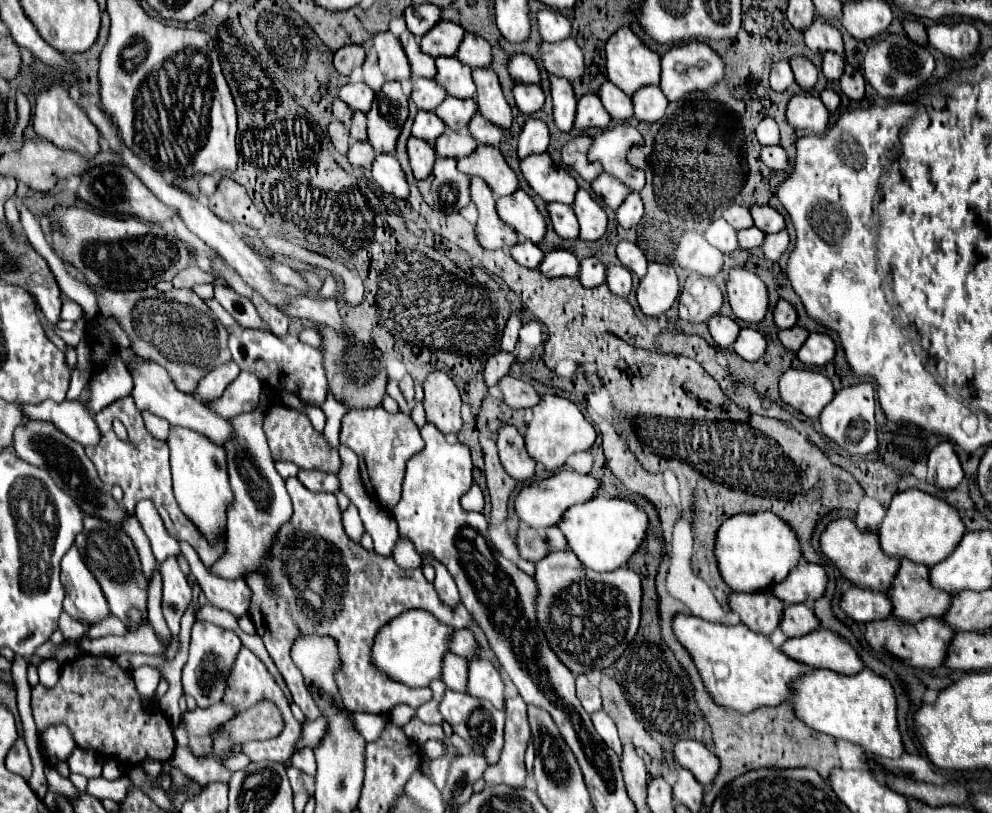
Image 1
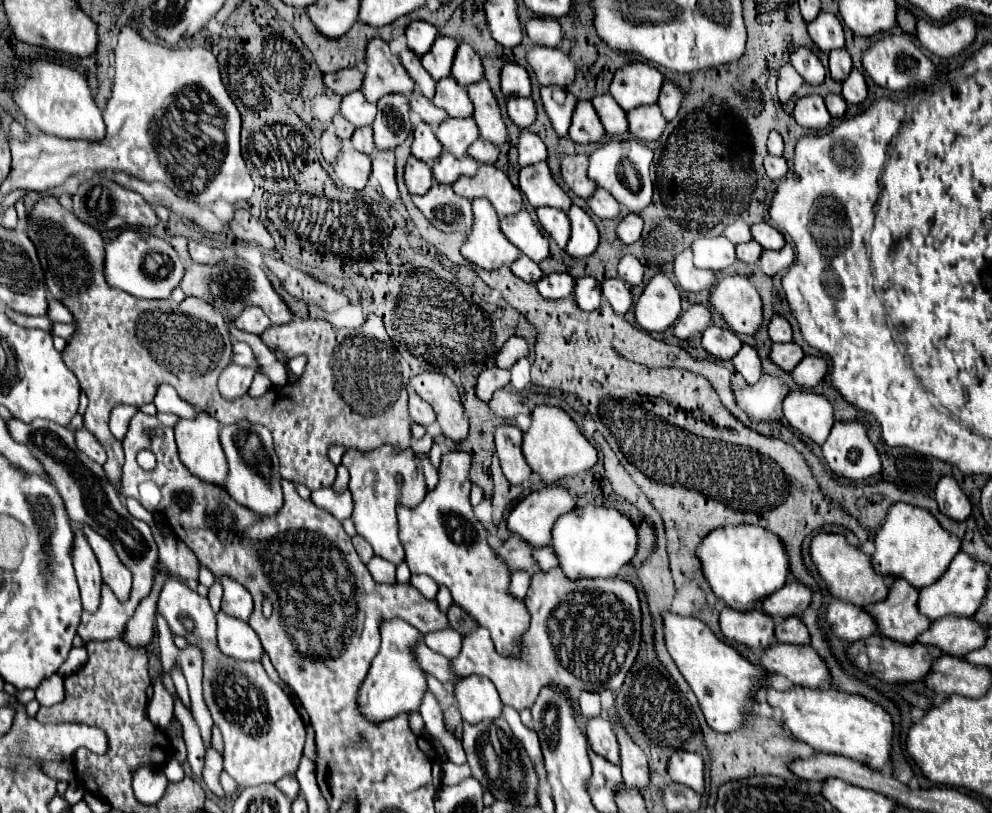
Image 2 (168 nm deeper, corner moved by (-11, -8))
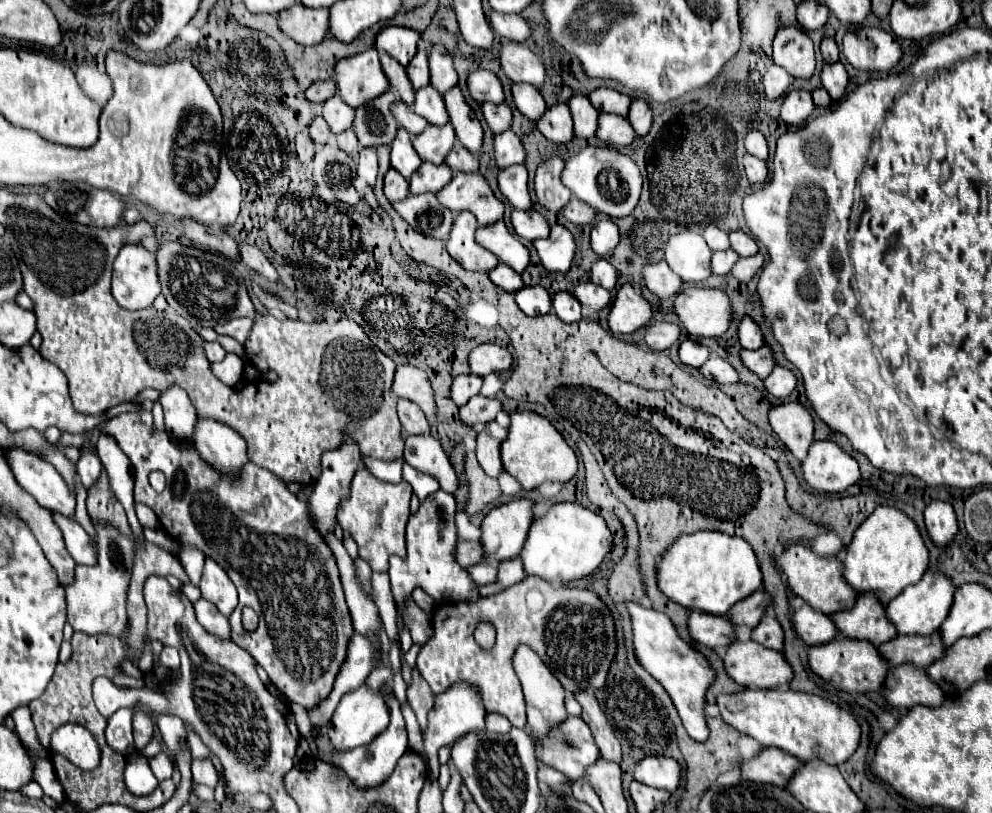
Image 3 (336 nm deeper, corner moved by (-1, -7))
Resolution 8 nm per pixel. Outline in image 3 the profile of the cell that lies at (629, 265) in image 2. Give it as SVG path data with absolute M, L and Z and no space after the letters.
M598 259L590 269L590 281L604 287L604 289L608 289L608 291L614 289L616 279L618 279L618 273L606 259Z

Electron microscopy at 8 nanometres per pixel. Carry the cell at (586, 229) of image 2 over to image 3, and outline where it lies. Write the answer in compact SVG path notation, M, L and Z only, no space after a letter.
M552 225L550 235L546 239L532 241L532 245L546 271L566 273L570 269L576 243L574 243L572 233L566 227Z

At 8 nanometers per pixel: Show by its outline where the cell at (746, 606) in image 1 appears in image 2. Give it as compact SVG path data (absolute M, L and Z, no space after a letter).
M720 606L720 628L728 640L736 640L748 648L768 648L768 644L776 640L774 618L762 610L740 612Z

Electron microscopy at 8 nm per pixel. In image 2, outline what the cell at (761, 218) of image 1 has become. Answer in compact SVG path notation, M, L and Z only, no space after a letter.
M758 222L758 224L754 224L754 226L752 226L752 238L754 238L758 244L762 244L764 250L780 250L780 248L786 244L784 236L782 236L774 226L770 226L768 222Z

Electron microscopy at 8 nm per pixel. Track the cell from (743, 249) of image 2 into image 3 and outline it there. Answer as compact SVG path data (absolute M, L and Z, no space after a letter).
M730 249L714 253L712 255L712 273L714 275L726 275L734 267L736 261L738 261L738 255L734 255L734 251L730 251Z

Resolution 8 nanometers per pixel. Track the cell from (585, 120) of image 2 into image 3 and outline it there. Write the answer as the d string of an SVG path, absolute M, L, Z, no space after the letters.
M566 103L548 107L546 113L536 121L536 127L546 139L550 139L554 143L568 143L574 137L572 119L570 119L570 111L568 111Z

